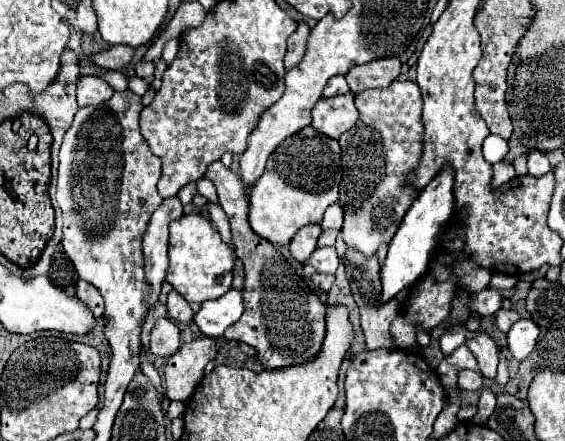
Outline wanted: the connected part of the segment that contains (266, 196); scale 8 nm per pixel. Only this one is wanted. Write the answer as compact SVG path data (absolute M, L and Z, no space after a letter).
M303 127L299 133L293 133L291 137L287 137L285 141L281 141L281 145L277 145L277 149L273 151L273 155L269 155L269 163L265 165L265 173L255 181L255 185L249 191L249 225L251 229L275 243L275 245L289 245L293 235L311 223L321 223L321 217L325 213L325 209L339 199L339 181L335 183L335 173L341 165L341 149L339 143L323 133L319 133L317 129Z

